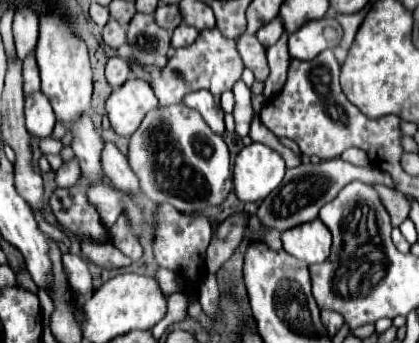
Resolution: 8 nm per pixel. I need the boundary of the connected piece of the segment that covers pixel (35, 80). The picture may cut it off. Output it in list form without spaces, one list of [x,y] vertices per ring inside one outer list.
[[[32,55],[22,63],[22,77],[24,77],[24,97],[34,95],[36,91],[40,91],[38,65],[36,65],[36,59]]]

